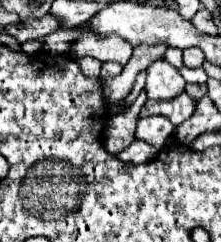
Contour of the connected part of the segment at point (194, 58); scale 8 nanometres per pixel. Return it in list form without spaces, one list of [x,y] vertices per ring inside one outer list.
[[[189,47],[183,51],[183,65],[185,67],[201,67],[203,61],[205,61],[205,55],[197,47]]]

